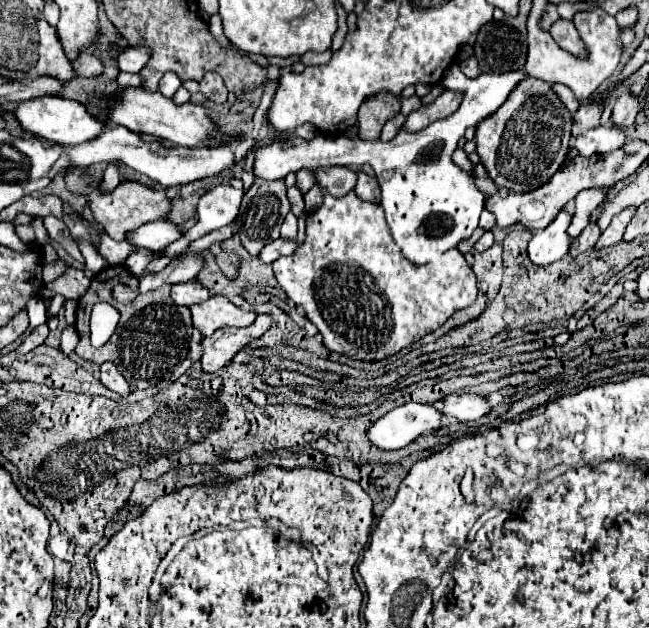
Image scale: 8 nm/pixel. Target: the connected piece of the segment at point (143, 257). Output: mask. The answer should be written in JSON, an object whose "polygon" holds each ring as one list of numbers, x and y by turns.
{"polygon":[[141,248,141,250,137,250,135,254,131,254,131,256,127,258,125,268,127,268,133,276,139,276,151,260,153,260,153,252,149,252,149,250]]}

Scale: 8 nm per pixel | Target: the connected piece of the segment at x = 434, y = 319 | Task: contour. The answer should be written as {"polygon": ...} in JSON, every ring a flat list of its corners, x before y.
{"polygon":[[355,192,343,198,329,198,329,194,325,194,321,208,307,214,305,222,305,242,291,256,273,262,273,272,287,298,303,308,305,316,317,326,329,352,349,356,351,360,385,360,443,326,453,312,475,302,475,274,457,248,443,252,439,264,438,256,425,264,413,264,405,258,395,238,391,238,383,208,373,202,363,202]]}

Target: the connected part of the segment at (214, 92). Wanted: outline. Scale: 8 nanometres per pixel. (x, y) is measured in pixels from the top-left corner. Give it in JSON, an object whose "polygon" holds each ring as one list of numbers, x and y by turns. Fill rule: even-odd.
{"polygon":[[209,72,203,76,201,84,201,94,205,94,209,100,223,104,227,100,227,88,223,84,223,78,219,78,217,72]]}

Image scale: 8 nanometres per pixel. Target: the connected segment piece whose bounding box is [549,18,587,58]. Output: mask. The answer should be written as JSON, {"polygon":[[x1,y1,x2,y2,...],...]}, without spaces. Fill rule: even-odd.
{"polygon":[[559,18,559,20,551,26,549,34,551,34,553,40,555,40,563,50,567,50,569,54,579,56,579,58,585,58,585,56,587,56,585,44,583,44,583,40,581,40,581,36,579,36,579,32,577,32,577,28,573,26,571,20,561,20,561,18]]}

